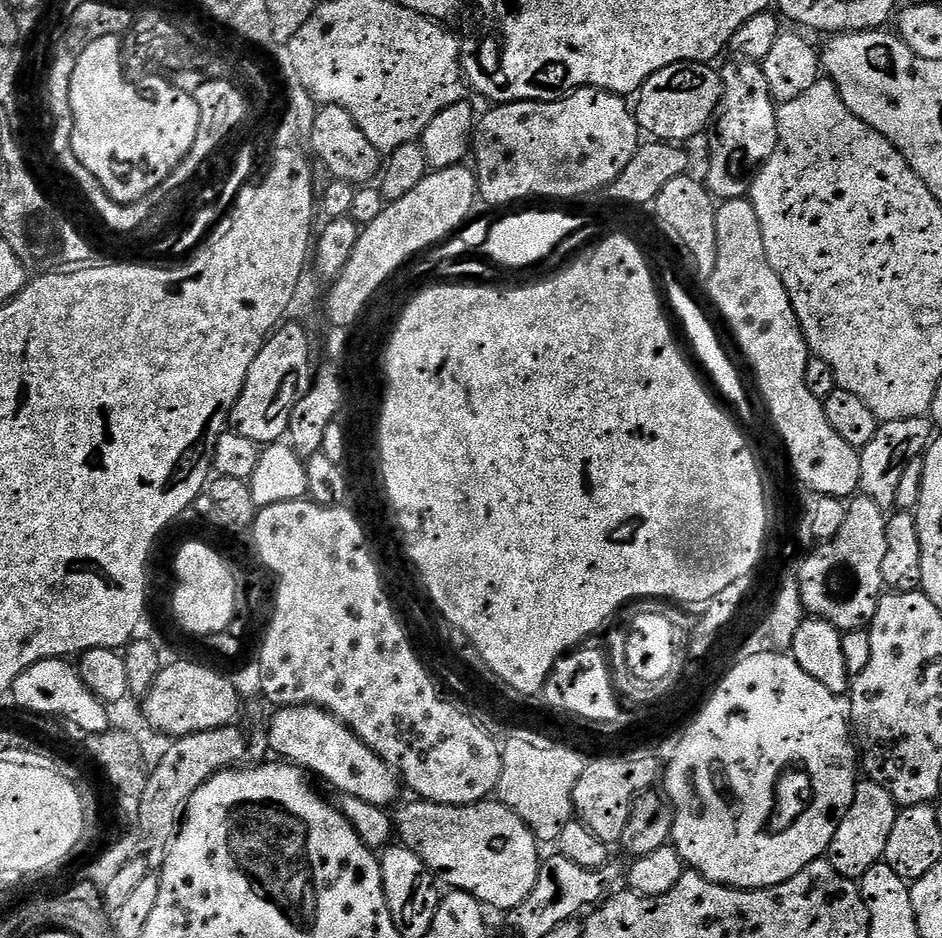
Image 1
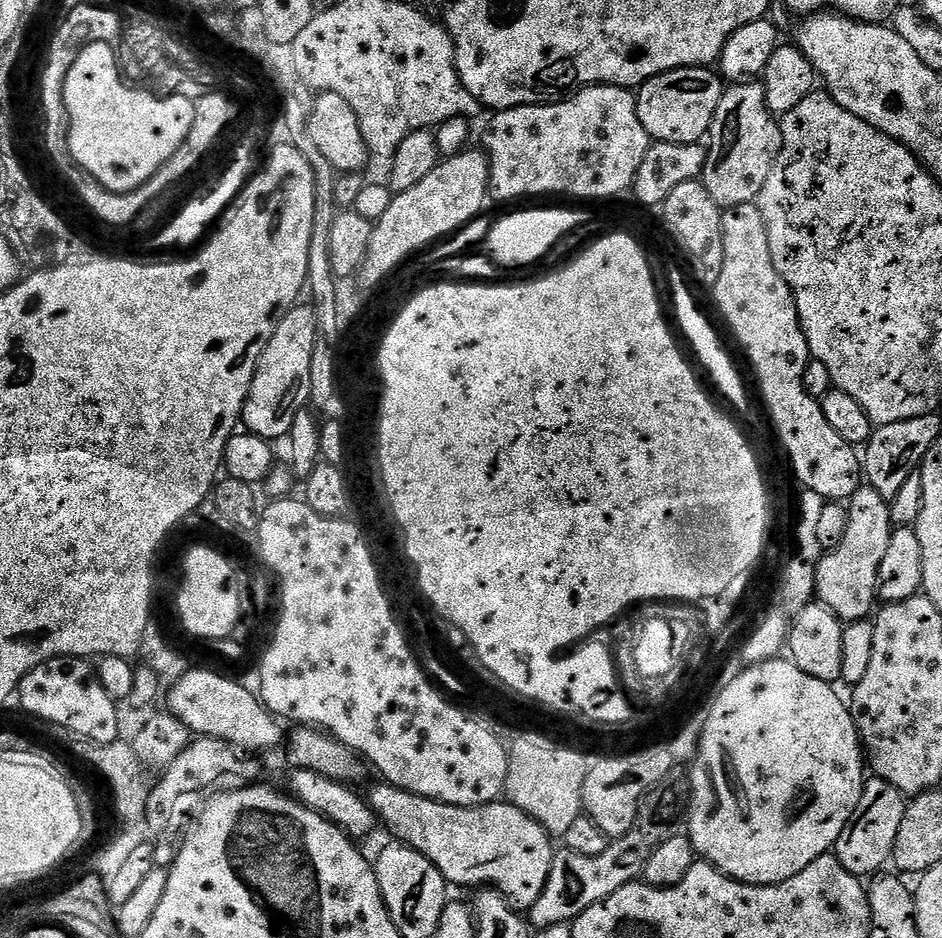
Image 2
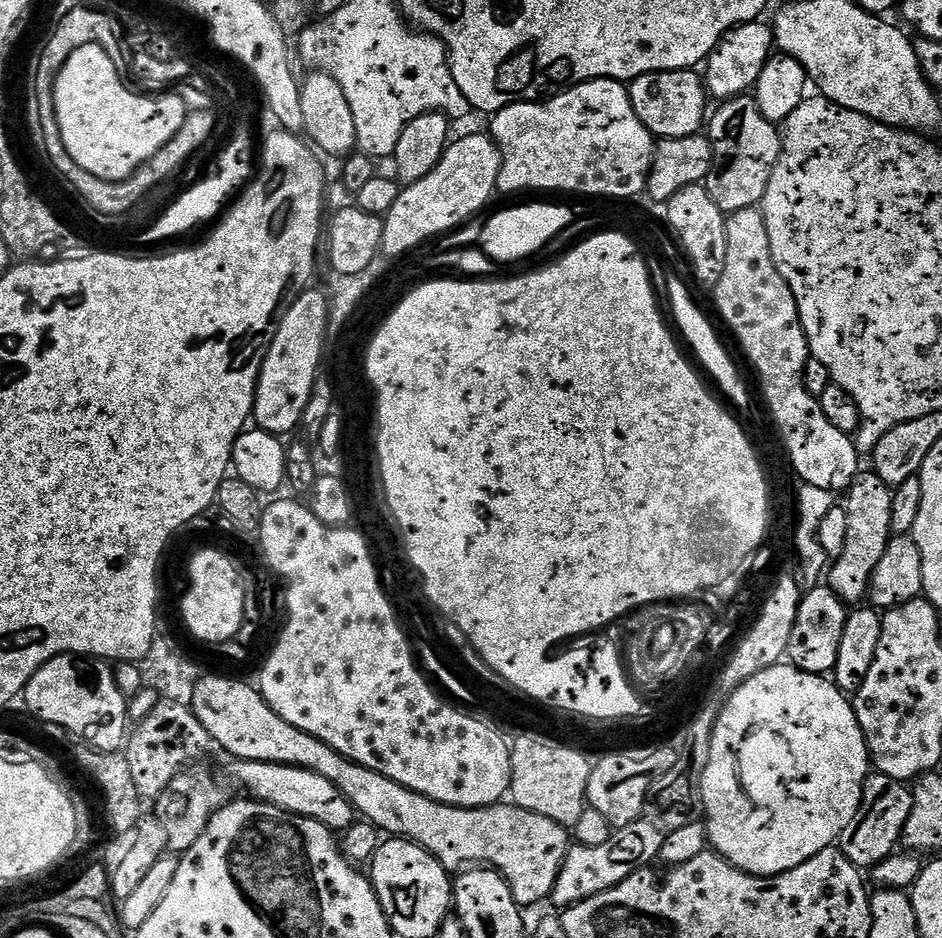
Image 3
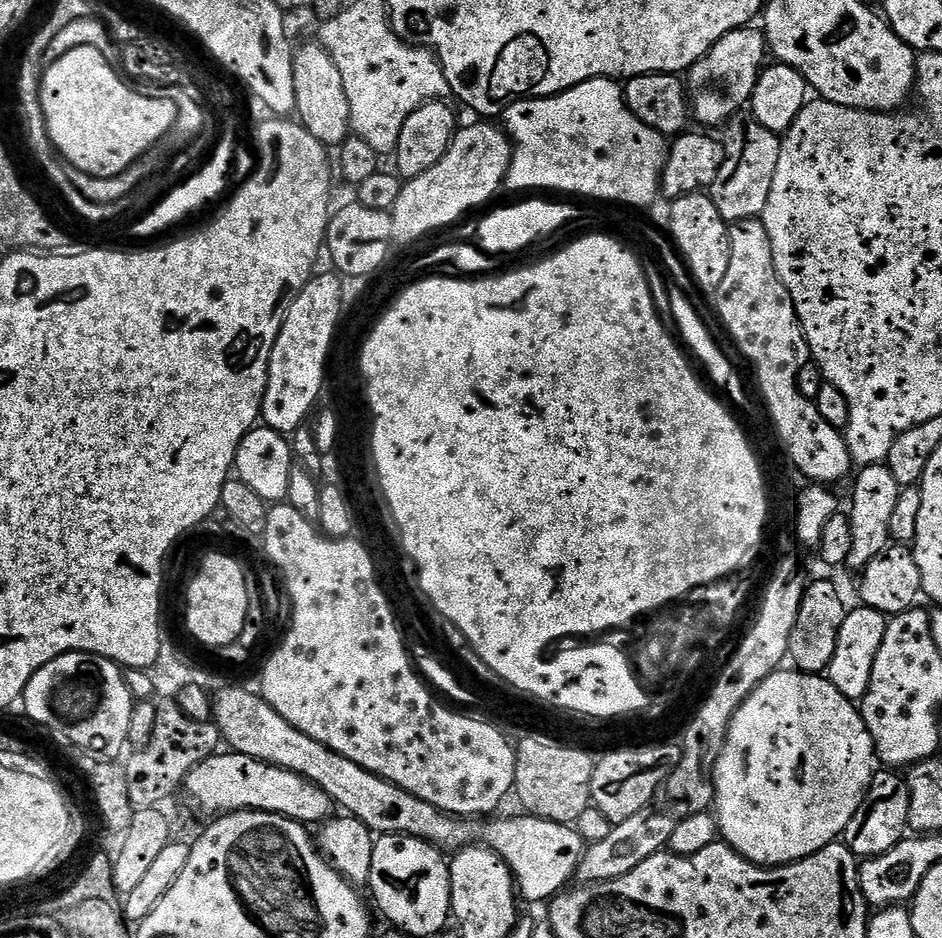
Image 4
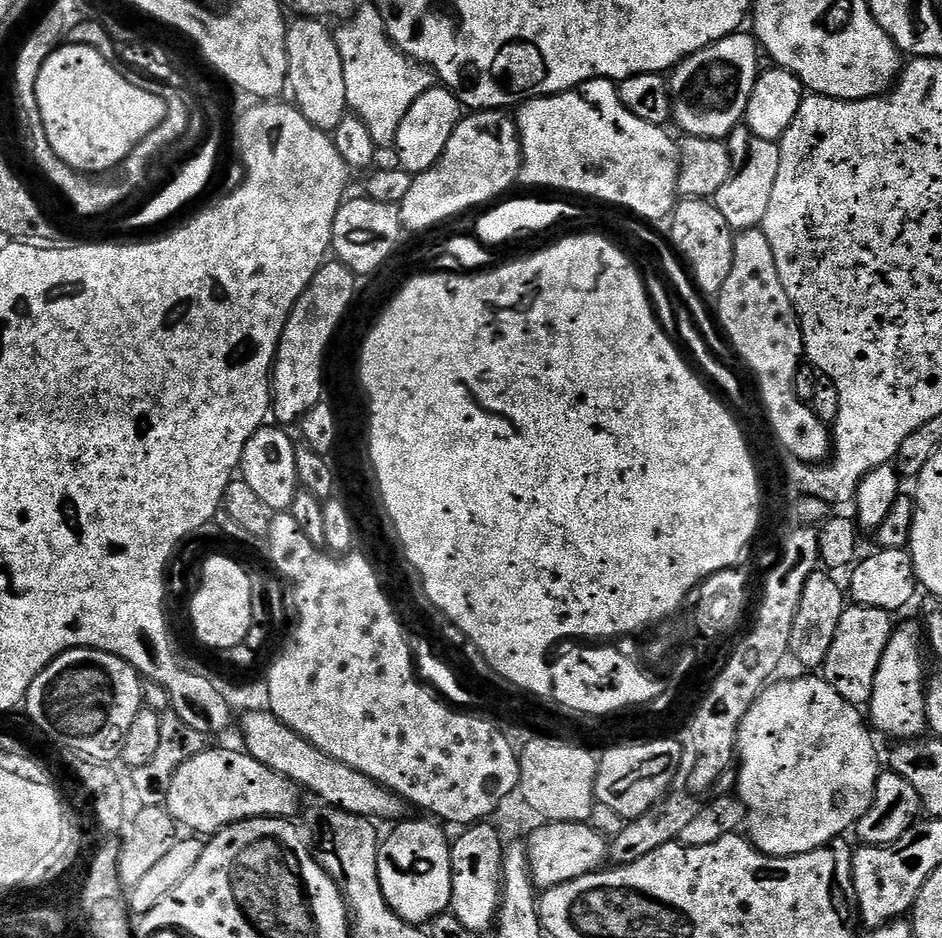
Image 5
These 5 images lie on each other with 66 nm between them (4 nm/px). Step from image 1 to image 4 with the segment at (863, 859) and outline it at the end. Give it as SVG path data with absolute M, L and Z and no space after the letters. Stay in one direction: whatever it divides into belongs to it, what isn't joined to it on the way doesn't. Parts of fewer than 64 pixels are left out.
M880 770L868 787L868 797L862 802L858 814L849 822L842 840L858 858L886 854L898 841L905 839L909 831L910 800L912 792L908 781L899 771Z

